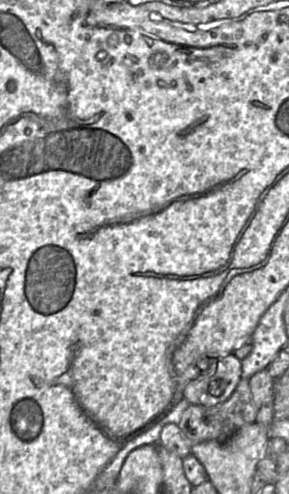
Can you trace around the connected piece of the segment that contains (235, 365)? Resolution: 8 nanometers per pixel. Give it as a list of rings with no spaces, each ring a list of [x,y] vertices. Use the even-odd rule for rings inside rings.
[[[234,354],[204,357],[206,370],[191,380],[183,390],[183,398],[191,405],[216,406],[227,401],[242,378],[242,361]]]

